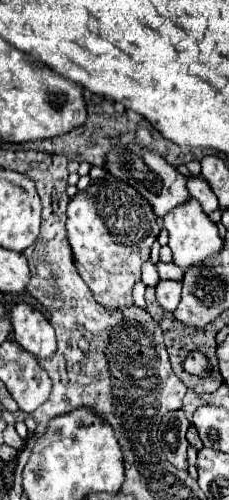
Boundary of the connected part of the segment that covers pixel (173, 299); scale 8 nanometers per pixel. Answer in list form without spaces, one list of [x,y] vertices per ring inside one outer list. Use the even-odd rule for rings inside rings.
[[[159,281],[157,289],[157,301],[165,311],[175,311],[181,299],[181,283],[179,281]]]

